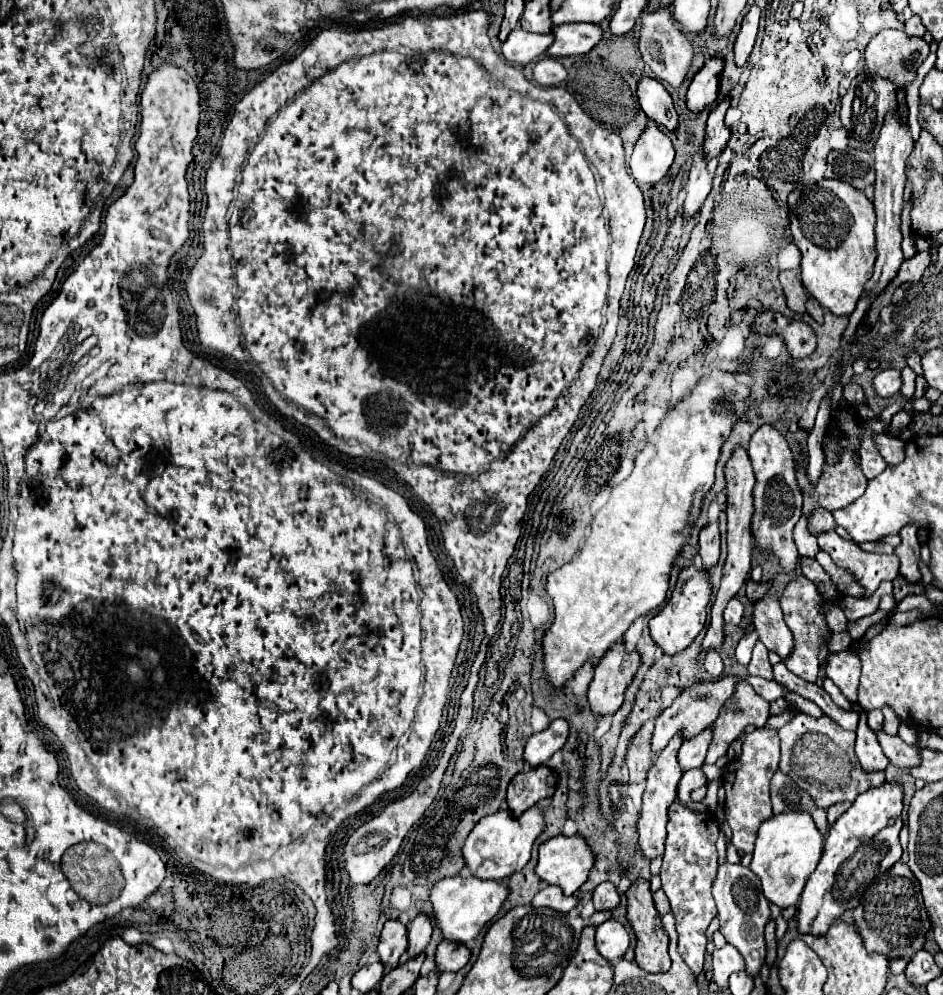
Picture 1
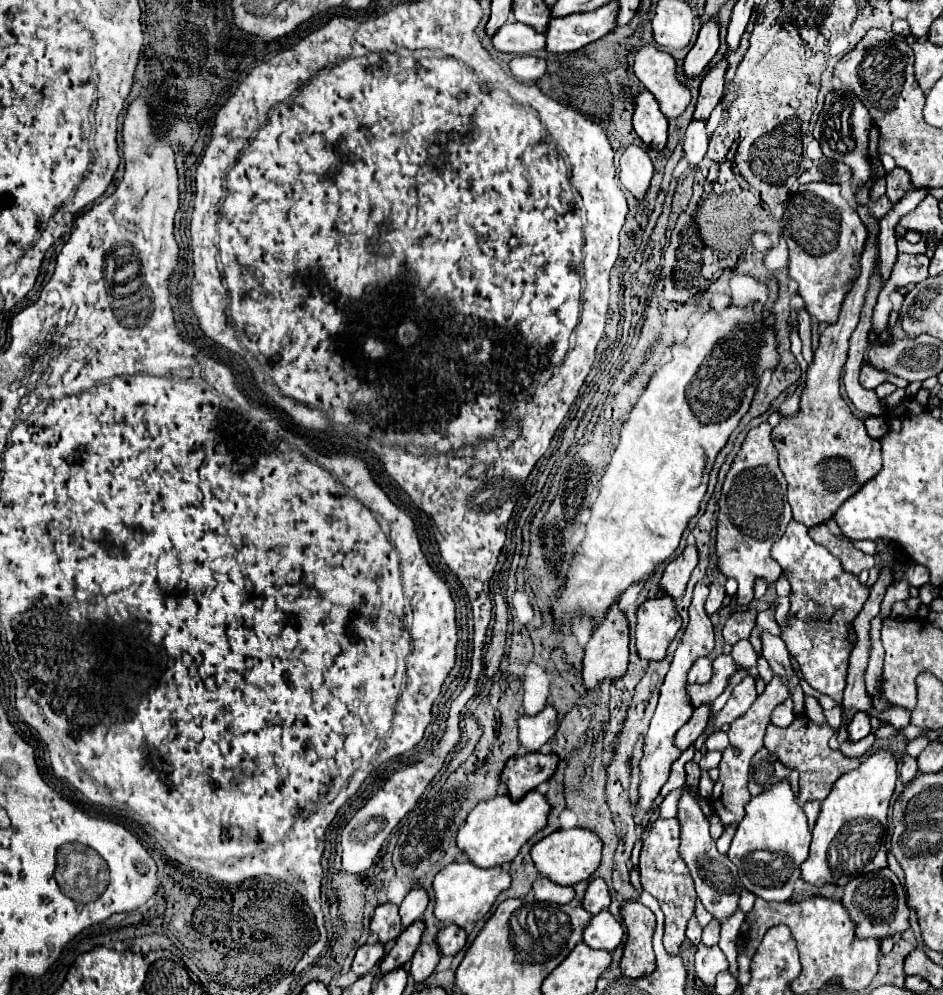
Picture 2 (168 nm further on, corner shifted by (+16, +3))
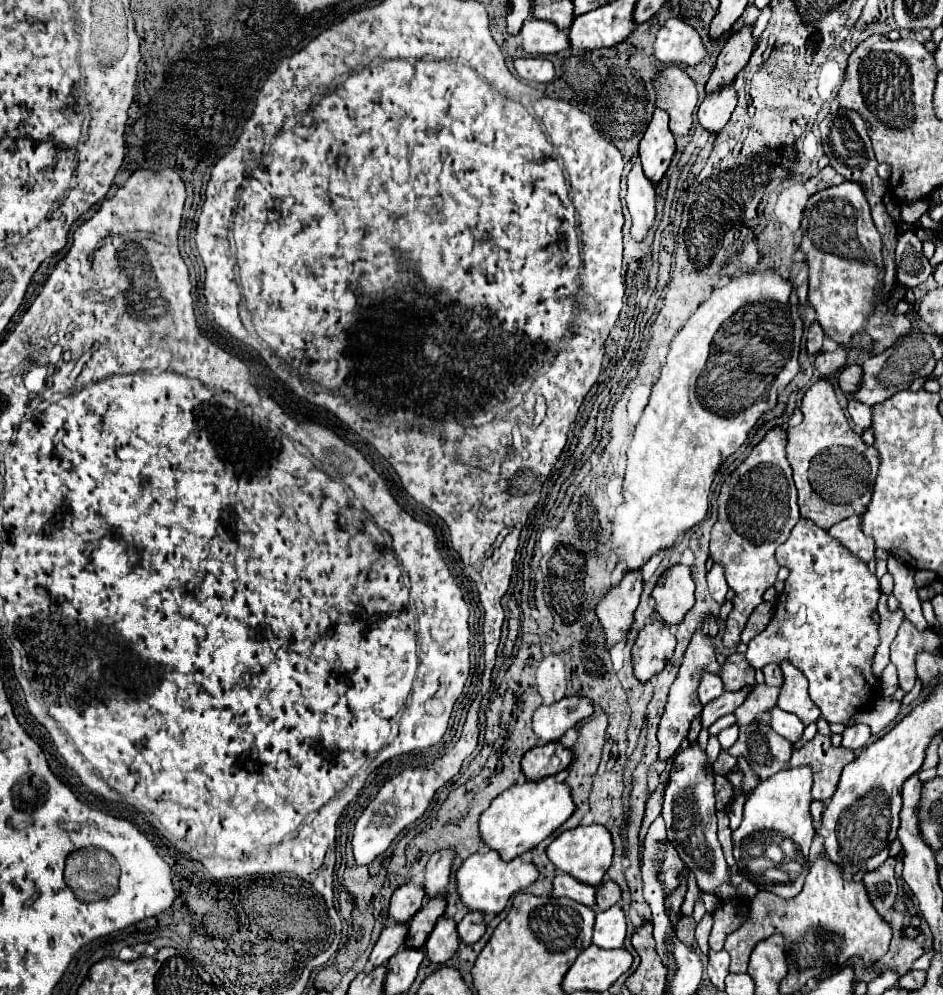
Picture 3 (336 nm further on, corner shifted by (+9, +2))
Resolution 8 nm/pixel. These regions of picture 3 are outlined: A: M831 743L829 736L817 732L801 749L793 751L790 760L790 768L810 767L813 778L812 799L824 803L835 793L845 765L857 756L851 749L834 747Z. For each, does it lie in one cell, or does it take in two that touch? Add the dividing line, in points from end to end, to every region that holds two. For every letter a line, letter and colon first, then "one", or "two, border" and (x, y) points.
A: one

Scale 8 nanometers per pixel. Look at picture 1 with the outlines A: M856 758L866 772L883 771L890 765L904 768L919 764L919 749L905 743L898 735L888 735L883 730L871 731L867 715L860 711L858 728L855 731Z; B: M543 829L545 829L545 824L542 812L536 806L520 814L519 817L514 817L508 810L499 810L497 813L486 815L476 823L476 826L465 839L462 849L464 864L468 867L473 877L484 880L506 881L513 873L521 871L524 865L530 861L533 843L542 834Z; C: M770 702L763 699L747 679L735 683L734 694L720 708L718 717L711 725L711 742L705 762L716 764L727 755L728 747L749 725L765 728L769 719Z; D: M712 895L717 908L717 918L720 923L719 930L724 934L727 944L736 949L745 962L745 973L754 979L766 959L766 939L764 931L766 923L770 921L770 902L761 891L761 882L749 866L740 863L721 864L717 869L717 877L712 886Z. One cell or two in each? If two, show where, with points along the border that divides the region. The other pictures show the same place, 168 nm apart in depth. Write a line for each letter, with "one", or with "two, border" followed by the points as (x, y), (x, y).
A: two, border (875, 732), (874, 734), (881, 746), (882, 752), (891, 762)
B: one
C: one
D: one

